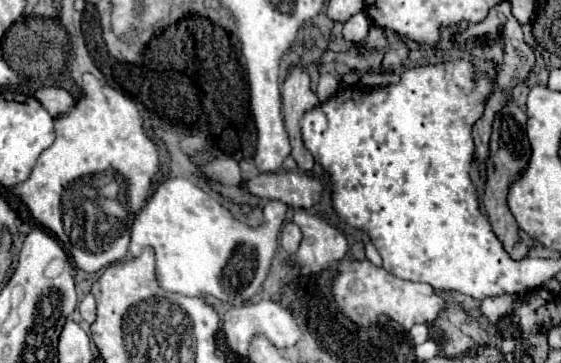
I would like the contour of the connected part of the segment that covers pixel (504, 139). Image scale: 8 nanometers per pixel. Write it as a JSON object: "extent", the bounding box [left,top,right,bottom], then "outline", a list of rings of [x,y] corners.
{"extent":[482,100,530,260],"outline":[[[508,100],[504,104],[504,108],[496,114],[494,124],[492,124],[490,156],[486,160],[486,190],[484,190],[482,202],[484,202],[484,208],[486,208],[490,224],[492,224],[492,232],[498,236],[504,250],[514,260],[520,260],[526,256],[526,252],[530,248],[530,236],[518,228],[518,224],[506,204],[506,192],[508,192],[508,184],[514,178],[518,178],[518,174],[528,164],[528,160],[530,160],[530,144],[526,138],[526,112],[520,106],[516,106],[512,100]]]}

